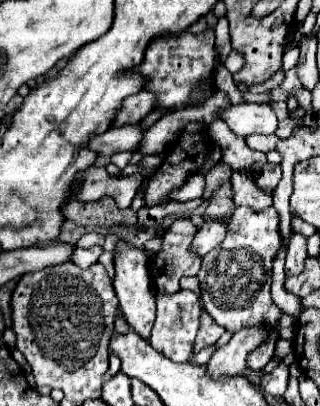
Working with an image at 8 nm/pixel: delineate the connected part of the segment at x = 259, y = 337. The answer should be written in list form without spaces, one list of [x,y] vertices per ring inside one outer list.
[[[245,328],[237,332],[225,346],[221,346],[205,364],[207,376],[221,380],[223,376],[241,376],[247,370],[247,354],[263,342],[265,332],[257,328]]]

